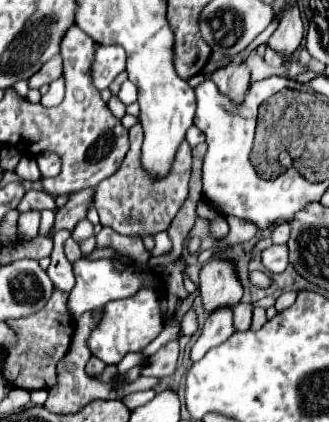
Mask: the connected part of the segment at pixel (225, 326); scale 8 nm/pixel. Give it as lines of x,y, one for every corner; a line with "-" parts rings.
218,309
218,311
210,313
200,331
200,337
196,339
196,343
190,349
190,359
192,361
202,359
208,349
224,343
232,333
234,333
232,309

